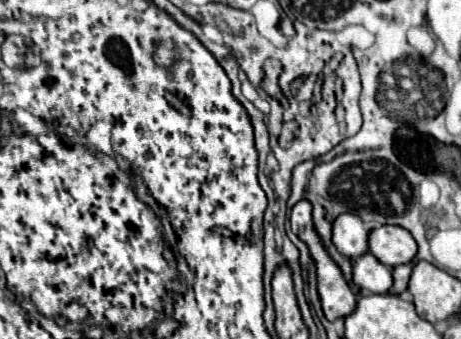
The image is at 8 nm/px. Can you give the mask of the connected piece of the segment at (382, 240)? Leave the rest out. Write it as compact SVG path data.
M381 226L369 234L369 252L385 266L407 264L417 254L417 242L409 230L401 226Z

